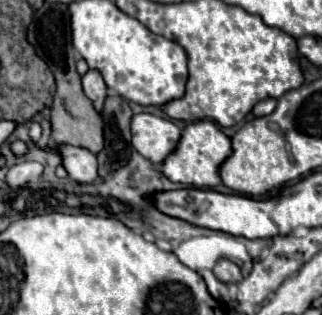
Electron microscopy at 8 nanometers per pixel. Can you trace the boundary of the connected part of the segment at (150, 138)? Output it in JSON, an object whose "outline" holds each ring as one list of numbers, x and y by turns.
{"outline":[[146,112,134,114,130,128,132,146,154,164,162,164,180,140,180,128,172,120]]}

